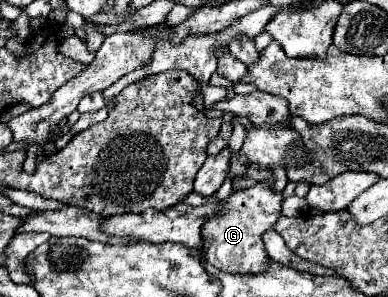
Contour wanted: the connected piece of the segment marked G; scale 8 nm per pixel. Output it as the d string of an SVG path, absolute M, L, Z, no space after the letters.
M259 182L245 190L233 190L225 200L217 204L213 218L205 220L203 236L211 246L207 246L205 260L213 262L223 272L229 274L259 274L267 266L267 252L263 246L263 232L271 230L281 216L283 196L275 194L267 182Z

